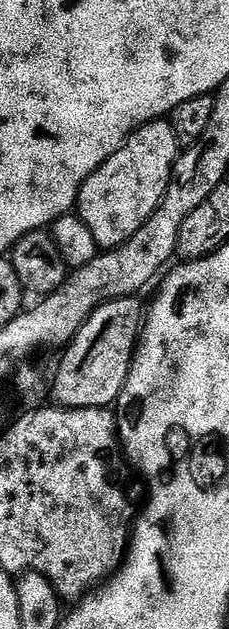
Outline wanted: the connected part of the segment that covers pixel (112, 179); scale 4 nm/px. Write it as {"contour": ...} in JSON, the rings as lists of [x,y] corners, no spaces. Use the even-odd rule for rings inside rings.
{"contour":[[[168,121],[145,123],[126,140],[115,155],[108,157],[108,161],[88,177],[88,181],[84,181],[78,191],[76,214],[84,221],[84,225],[88,225],[88,229],[92,229],[92,237],[96,237],[99,248],[109,249],[124,245],[143,227],[148,217],[156,213],[166,197],[170,179],[174,176],[174,164],[179,158],[180,148],[176,133],[172,133],[172,125]]]}

